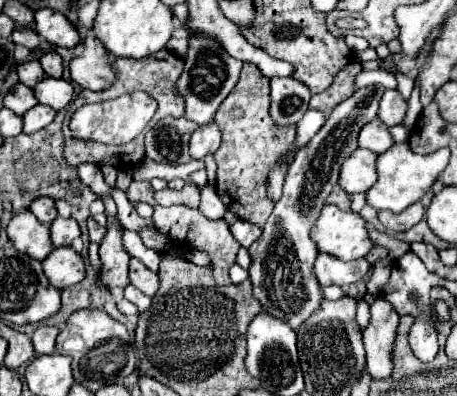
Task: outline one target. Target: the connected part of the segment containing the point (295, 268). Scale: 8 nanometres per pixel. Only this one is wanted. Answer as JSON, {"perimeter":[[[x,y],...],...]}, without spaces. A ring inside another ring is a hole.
{"perimeter":[[[378,84],[364,86],[356,90],[350,98],[340,102],[332,110],[326,124],[318,130],[318,134],[296,154],[286,176],[284,196],[274,206],[262,236],[248,248],[252,258],[250,270],[262,270],[262,276],[250,276],[254,284],[254,296],[260,300],[266,312],[288,322],[294,330],[298,330],[298,326],[314,310],[318,310],[322,300],[320,284],[312,270],[318,248],[310,238],[310,228],[318,220],[326,196],[338,182],[342,160],[346,160],[346,156],[350,156],[358,148],[360,128],[378,112],[378,102],[384,94],[384,90],[378,88]]]}

